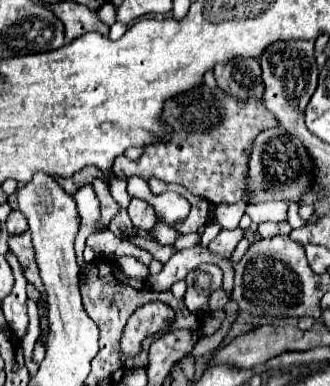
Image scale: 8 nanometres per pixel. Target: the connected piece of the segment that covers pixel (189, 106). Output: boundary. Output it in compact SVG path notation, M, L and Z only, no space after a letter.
M206 84L168 100L168 104L164 104L164 122L172 128L170 140L144 148L142 156L134 162L126 156L118 156L116 162L120 162L120 168L114 168L114 176L120 174L122 180L130 174L144 180L154 176L164 182L180 184L212 204L234 204L242 200L252 142L262 130L278 126L276 116L264 108L262 100L236 100L224 90L212 90Z

